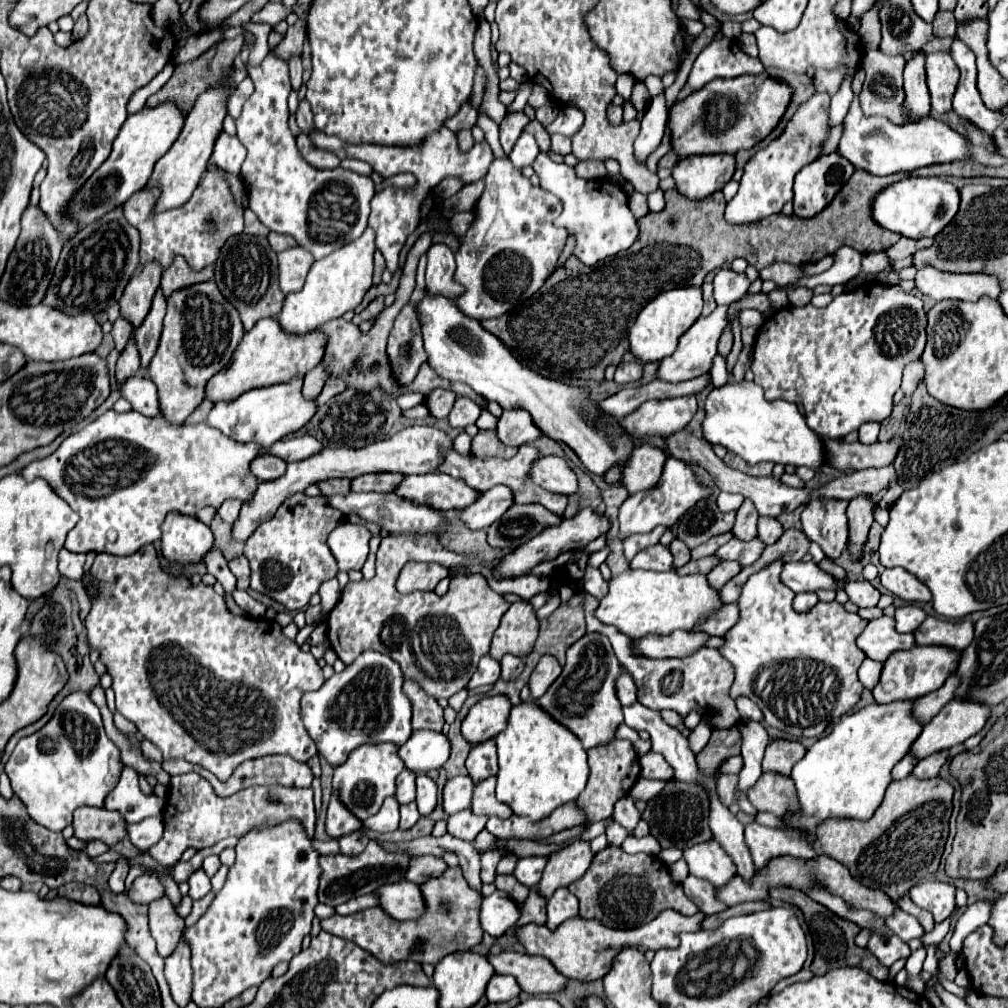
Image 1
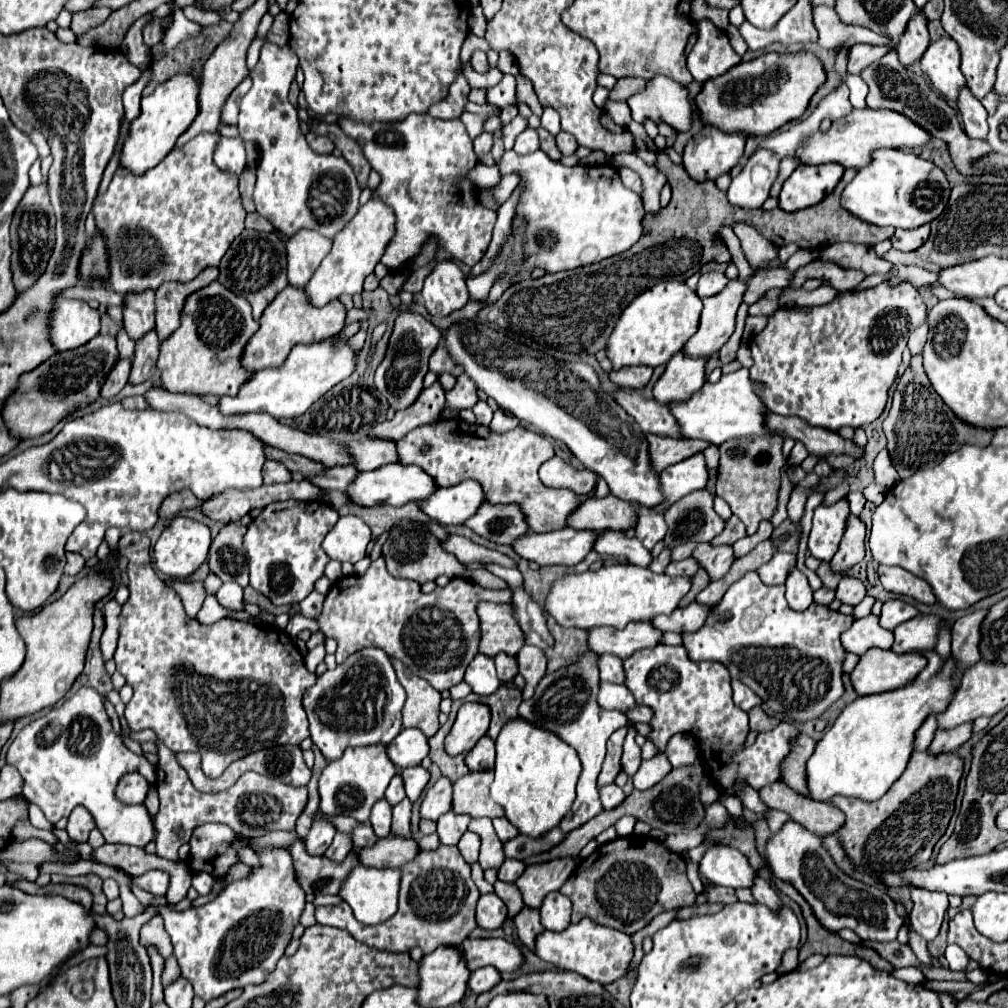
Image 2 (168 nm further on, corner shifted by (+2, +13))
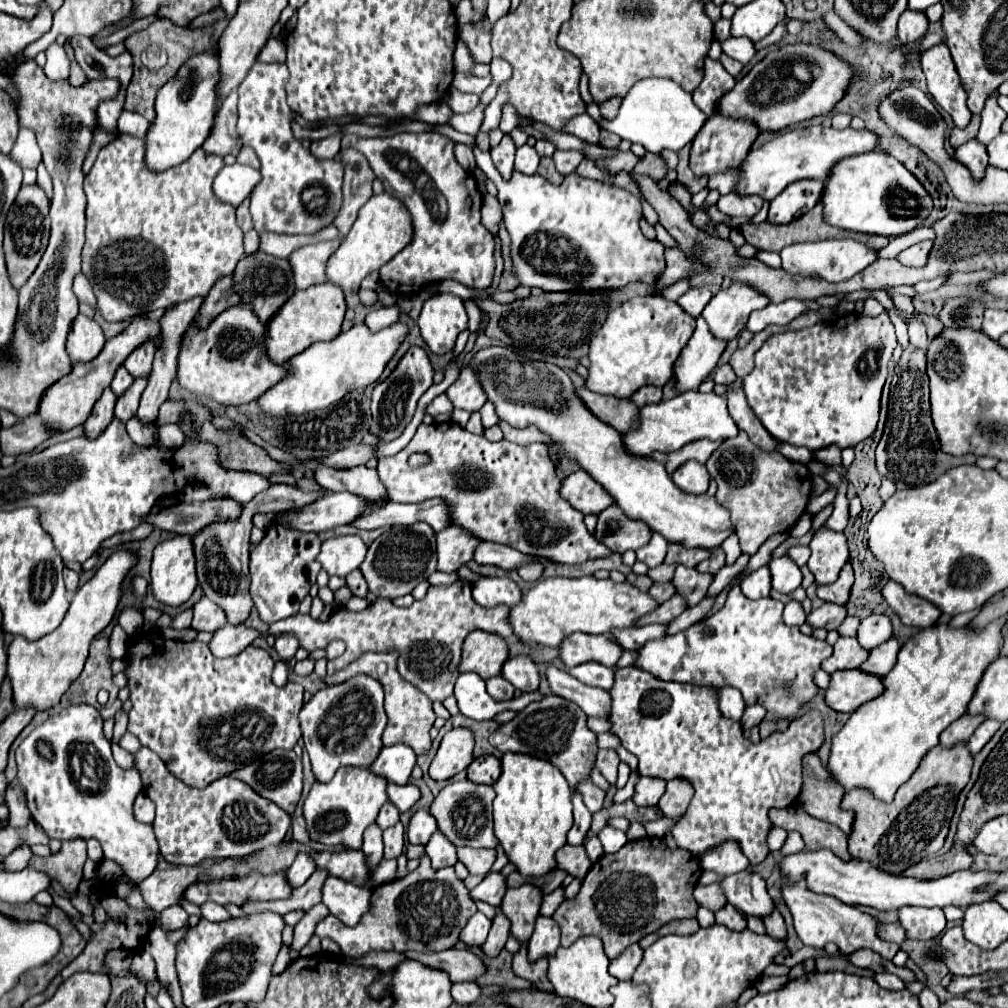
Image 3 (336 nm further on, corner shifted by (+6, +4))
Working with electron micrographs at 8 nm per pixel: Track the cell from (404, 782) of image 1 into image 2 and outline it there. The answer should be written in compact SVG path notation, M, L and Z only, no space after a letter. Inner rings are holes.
M396 774L394 778L392 778L392 782L390 782L390 786L388 786L388 790L386 790L386 800L394 806L396 802L400 802L400 798L404 798L406 794L404 794L404 786L402 786L404 782L402 782L402 778L400 778L400 774Z

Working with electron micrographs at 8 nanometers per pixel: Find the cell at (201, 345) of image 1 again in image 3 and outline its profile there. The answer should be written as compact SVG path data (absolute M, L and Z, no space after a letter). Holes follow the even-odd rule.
M230 307L220 313L208 329L192 323L180 343L176 381L196 393L222 405L242 405L256 401L272 383L278 383L288 371L288 363L276 365L266 357L266 325L256 319L248 307Z

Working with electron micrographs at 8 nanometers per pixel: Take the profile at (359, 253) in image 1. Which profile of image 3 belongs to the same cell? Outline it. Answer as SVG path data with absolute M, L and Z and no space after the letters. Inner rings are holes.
M388 193L372 195L368 203L358 211L358 219L352 225L348 237L342 241L340 249L330 257L326 269L328 281L340 285L344 291L354 291L366 275L378 271L384 263L398 255L398 251L404 249L410 241L412 241L412 217L408 209Z

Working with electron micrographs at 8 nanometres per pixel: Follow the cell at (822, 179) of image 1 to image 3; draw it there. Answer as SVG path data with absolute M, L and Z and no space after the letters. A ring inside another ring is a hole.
M796 181L788 185L774 201L770 201L768 221L772 225L786 225L798 219L818 203L822 187L822 181Z

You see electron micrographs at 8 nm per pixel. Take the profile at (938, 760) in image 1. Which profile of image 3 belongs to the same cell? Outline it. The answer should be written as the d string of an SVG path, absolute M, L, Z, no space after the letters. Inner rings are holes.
M962 715L960 719L956 719L942 735L940 735L940 743L944 747L950 747L952 743L968 743L970 735L974 733L974 729L986 719L986 715Z

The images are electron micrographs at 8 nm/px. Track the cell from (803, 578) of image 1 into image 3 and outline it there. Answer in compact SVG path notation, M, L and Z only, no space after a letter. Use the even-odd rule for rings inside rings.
M760 567L754 573L750 573L748 577L744 577L744 581L740 583L742 593L748 599L762 599L770 595L770 571L768 567Z

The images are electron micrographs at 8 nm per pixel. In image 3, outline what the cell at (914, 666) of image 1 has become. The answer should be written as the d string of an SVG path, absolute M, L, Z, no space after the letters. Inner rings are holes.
M860 669L836 671L830 675L830 685L824 693L826 705L836 713L852 713L866 701L878 697L882 679Z

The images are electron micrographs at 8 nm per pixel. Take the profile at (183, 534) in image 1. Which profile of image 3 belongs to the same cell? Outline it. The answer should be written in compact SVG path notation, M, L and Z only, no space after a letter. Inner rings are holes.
M176 535L174 539L158 543L156 549L154 549L150 575L152 575L152 583L150 583L152 585L152 595L154 595L156 601L160 601L162 605L168 605L168 607L184 605L198 585L192 539L188 535Z

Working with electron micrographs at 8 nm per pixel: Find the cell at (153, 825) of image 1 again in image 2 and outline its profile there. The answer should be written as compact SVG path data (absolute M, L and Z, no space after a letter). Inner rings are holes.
M82 686L70 700L66 700L60 708L52 708L42 720L34 720L28 726L20 730L20 734L14 738L14 742L8 748L6 762L12 764L24 778L24 796L28 802L36 804L44 816L56 824L62 816L68 816L74 806L82 804L86 806L102 836L106 842L120 842L120 844L132 844L132 846L144 846L154 838L154 828L152 828L152 816L144 804L138 806L126 806L114 798L114 784L118 784L120 776L126 772L140 772L142 776L156 776L156 768L150 766L150 762L144 756L136 756L130 752L124 742L116 736L112 730L112 724L108 720L108 714L104 710L104 700L102 696L88 688Z

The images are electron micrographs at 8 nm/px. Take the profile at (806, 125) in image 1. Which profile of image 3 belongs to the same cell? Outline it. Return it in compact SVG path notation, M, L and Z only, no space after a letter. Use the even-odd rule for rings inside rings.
M728 193L718 199L718 211L728 217L752 217L760 211L762 199L758 195L752 197L738 197L734 193Z

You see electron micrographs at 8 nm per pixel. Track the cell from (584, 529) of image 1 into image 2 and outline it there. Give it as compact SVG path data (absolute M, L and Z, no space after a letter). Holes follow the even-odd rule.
M612 494L606 498L588 498L570 516L568 528L574 530L628 530L636 524L636 512L630 502Z

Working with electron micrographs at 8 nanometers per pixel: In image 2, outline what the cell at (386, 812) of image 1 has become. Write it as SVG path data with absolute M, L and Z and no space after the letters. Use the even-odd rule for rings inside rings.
M382 798L372 808L372 816L370 816L370 824L372 824L376 836L386 838L390 834L390 820L392 820L392 806L388 806L388 800Z

